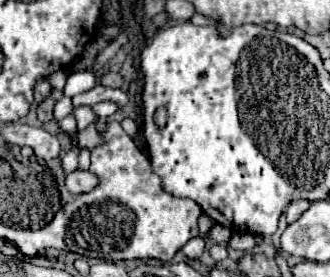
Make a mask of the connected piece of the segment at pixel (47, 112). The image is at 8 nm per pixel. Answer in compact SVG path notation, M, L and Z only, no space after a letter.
M53 90L51 96L45 98L45 100L37 106L37 118L39 118L39 122L49 122L49 120L53 120L53 106L55 106L55 102L57 102L61 96L63 96L63 94L61 94L59 90Z

